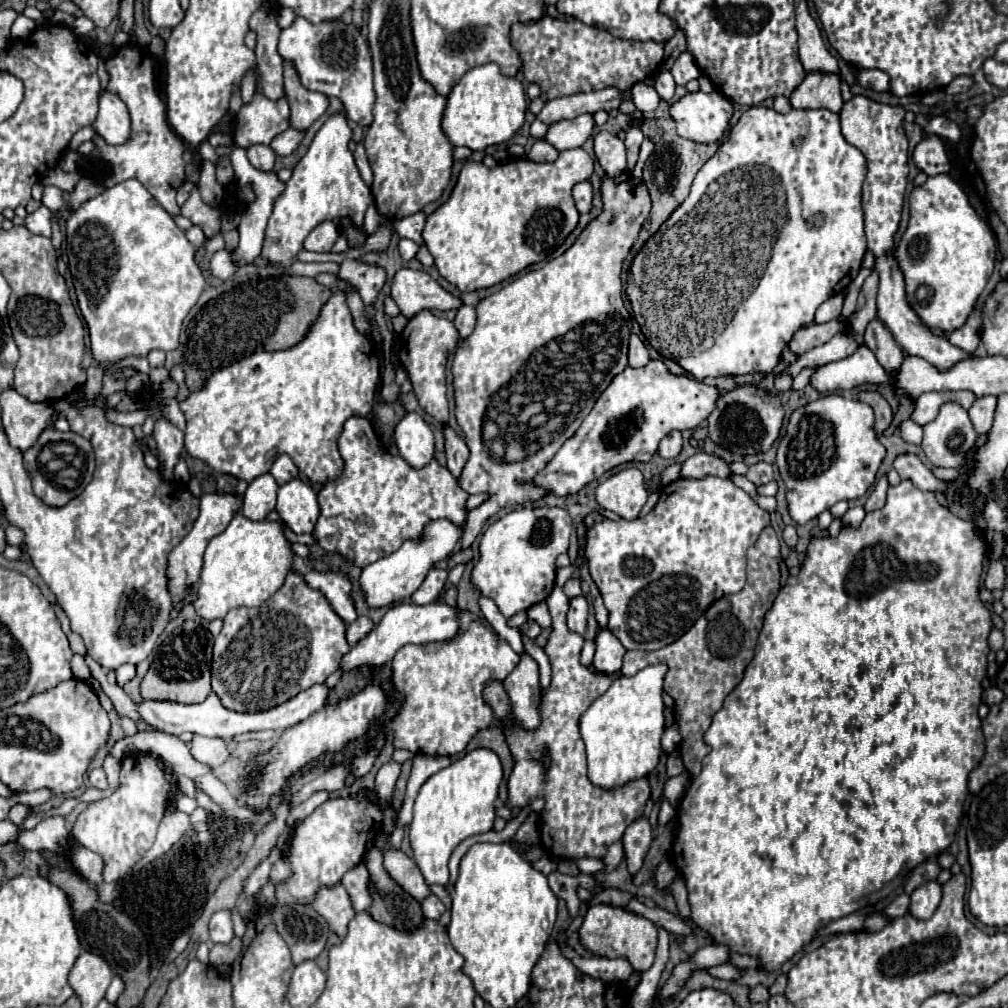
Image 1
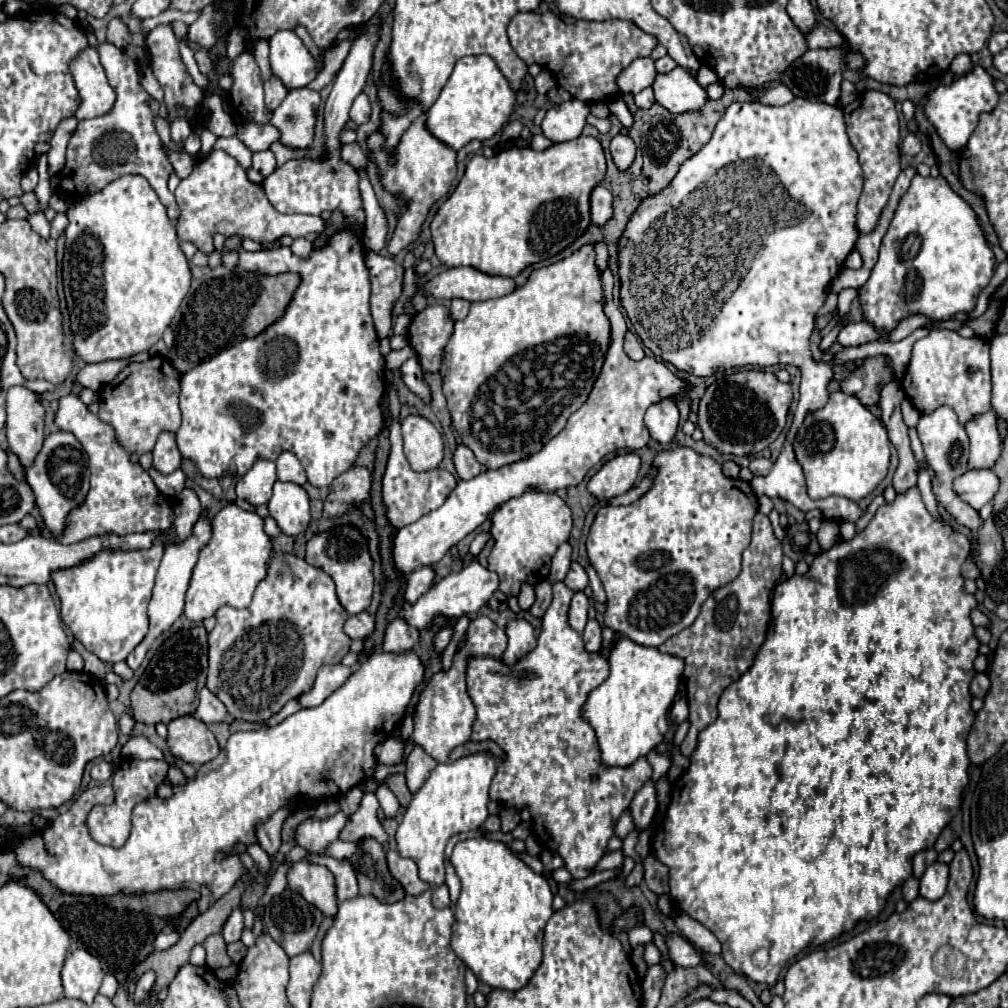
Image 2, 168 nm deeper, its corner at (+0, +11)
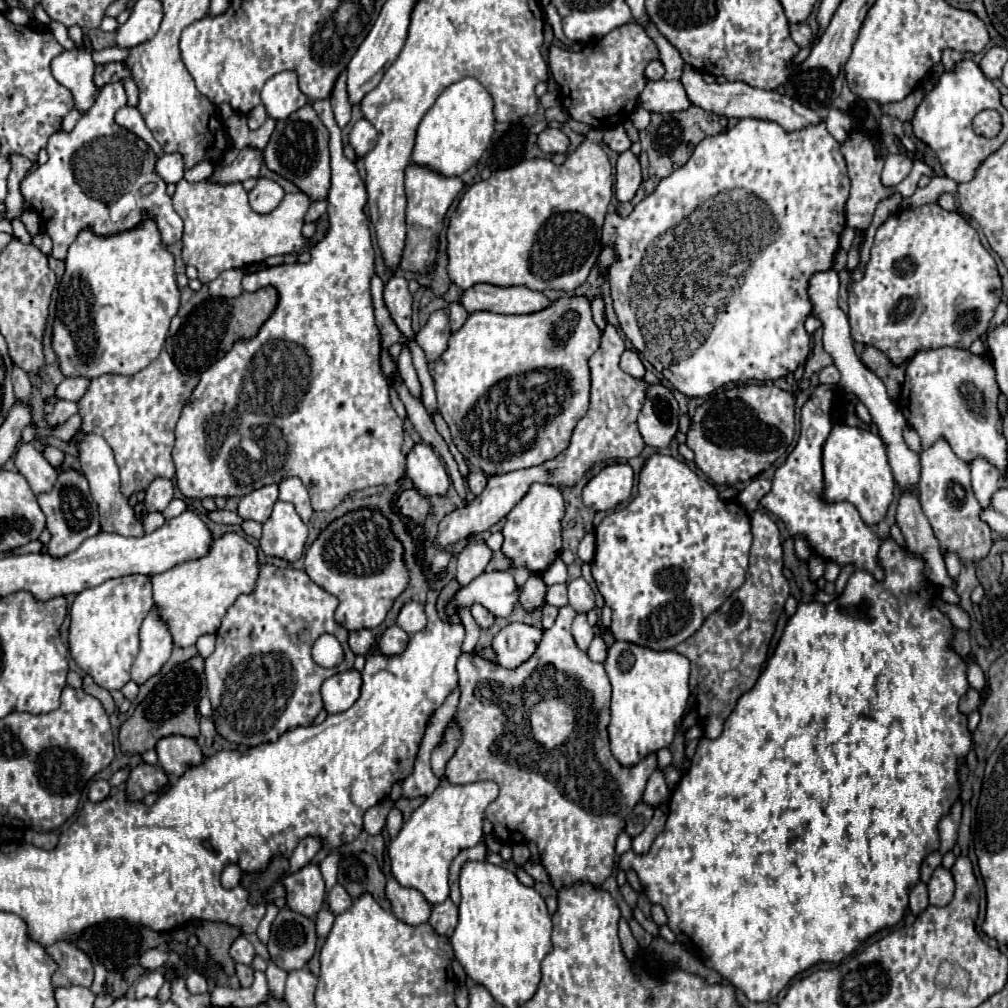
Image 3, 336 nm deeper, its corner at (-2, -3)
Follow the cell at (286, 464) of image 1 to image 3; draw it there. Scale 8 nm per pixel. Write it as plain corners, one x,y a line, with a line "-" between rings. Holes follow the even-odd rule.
284,478
280,482
280,500
284,502
292,502
296,506
296,512
300,514
300,518
304,522
310,520
312,516
312,504
310,504
310,496
306,486
302,484
300,478

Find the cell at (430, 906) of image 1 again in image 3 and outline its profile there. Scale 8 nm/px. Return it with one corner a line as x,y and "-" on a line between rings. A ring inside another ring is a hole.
444,900
440,904
432,906
432,916
428,920
428,924
438,932
438,934
446,934
450,936
458,924
458,908
452,904
452,900

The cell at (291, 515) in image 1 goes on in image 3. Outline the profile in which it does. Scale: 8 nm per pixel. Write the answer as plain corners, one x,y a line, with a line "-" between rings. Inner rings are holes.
276,502
272,516
264,522
260,548
268,556
286,558
288,562
296,562
304,554
308,538
308,526
296,514
294,504

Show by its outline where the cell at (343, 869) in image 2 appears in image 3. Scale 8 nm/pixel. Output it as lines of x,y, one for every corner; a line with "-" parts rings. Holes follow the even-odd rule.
336,884
328,894
328,906
330,906
332,914
342,914
344,910
348,910
352,906
352,902
354,900
350,898
350,894
344,890
342,884

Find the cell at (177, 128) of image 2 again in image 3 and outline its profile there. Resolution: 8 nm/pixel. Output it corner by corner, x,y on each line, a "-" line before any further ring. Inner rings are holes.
174,152
174,154
164,154
162,158
158,158
156,172
160,174
160,178
164,182
176,184
184,176
184,160
182,160
182,154

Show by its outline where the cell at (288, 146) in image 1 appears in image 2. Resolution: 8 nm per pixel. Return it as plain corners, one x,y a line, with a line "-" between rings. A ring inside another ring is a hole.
238,124
238,138
246,144
250,152
268,150
272,142
276,142
280,132
272,124

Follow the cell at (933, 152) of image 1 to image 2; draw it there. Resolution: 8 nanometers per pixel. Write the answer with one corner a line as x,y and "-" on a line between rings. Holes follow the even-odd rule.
908,134
902,142
900,142
900,152
906,156
914,156
920,152
920,140
916,134

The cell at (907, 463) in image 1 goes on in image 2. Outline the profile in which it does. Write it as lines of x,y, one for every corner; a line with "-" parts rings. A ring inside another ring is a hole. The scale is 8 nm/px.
968,470
954,480
954,490
972,508
980,510
984,504
992,502
1000,486
998,476
992,470

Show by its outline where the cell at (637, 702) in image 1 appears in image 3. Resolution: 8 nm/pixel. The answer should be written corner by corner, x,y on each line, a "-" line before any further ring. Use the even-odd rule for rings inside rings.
614,642
604,662
612,682
610,704
610,750
622,766
636,766
648,754
672,744
676,724
680,722
690,696
688,674
690,662
674,650
656,652
630,642

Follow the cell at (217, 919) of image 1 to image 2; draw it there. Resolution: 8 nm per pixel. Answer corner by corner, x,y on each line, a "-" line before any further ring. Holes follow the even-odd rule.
234,910
230,914
230,918
226,920
224,928
222,928
222,936
224,940
230,944
230,942
238,942
240,936
242,936
242,930
244,930
244,916
240,910

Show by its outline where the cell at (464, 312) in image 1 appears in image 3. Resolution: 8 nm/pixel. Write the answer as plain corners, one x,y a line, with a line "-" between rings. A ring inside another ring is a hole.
458,302
450,304
450,328
452,328
452,332
460,330
462,324
466,322
466,318
468,318
468,312

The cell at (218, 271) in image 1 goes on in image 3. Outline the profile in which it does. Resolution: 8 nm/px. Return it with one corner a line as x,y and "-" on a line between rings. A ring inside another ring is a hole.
328,98
322,100
314,100
312,108
318,112
320,120
324,122
324,126
330,132
330,156
332,156
332,186
328,192
328,220
330,220
330,230
326,234
326,238
312,246
312,260
308,264
280,264
280,266
270,266
270,268
262,268
256,270
252,274
246,274
242,280
242,288
248,292
256,292
264,286
274,286
280,294
278,306
274,310
274,314
268,318
268,322
262,326
262,330
252,338
252,340
242,340
236,342
234,348
230,350
230,354
226,354
222,360
218,360
214,366
210,366
208,370
202,372
200,382
196,384
190,400
186,402
182,416
178,420
176,426
176,444
172,450
172,460
176,464
176,482
178,488
182,490
182,494
186,498
216,498
216,496
236,496
242,498
246,496
250,490
262,488
266,484
278,484
282,478
286,476
298,476
304,486
310,492
310,500
312,500
312,508
314,510
332,510
334,506
338,506
348,494
356,492
356,490
364,490
370,486
378,486
378,484
394,484
406,468
406,456
402,454
402,420
398,418
398,414
394,412
390,398
388,398
388,384
386,378
380,370
380,332
376,328
376,320
374,320
374,304
372,304
372,296
370,296
370,278
374,274
374,248
372,248
372,240
370,240
370,220
364,212
366,206
366,186
358,174
358,168
354,162
350,162
344,152
342,152
342,140
340,140
340,128
334,122
334,114
332,114
332,104

